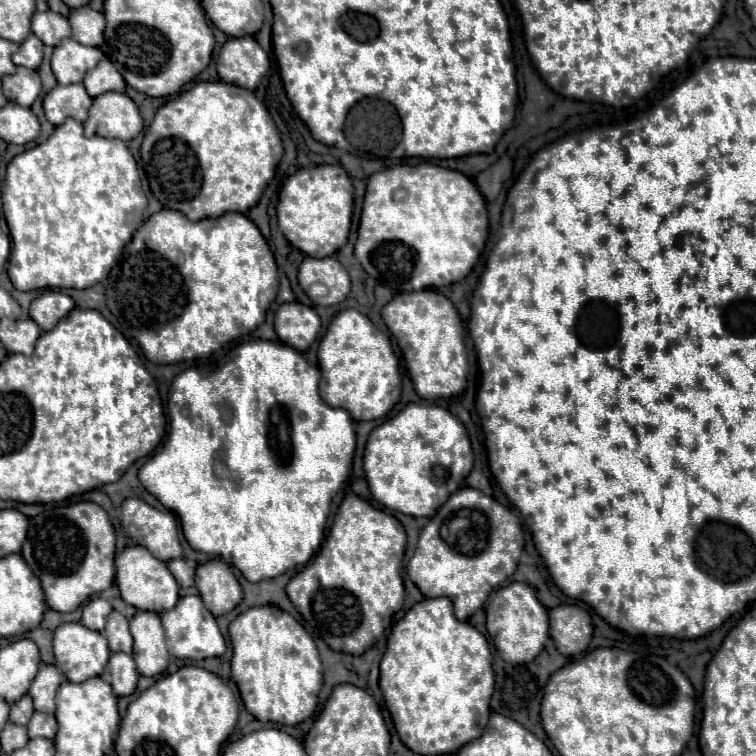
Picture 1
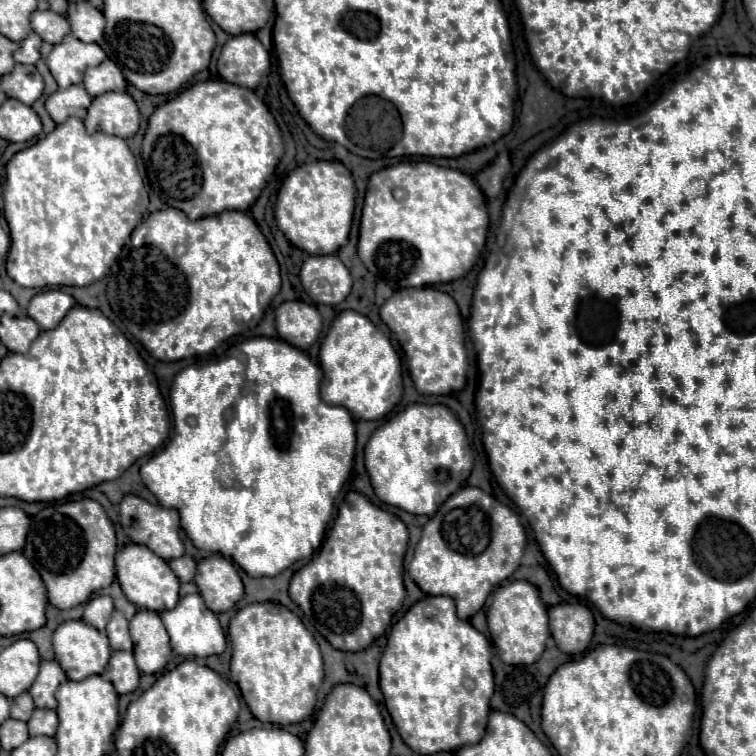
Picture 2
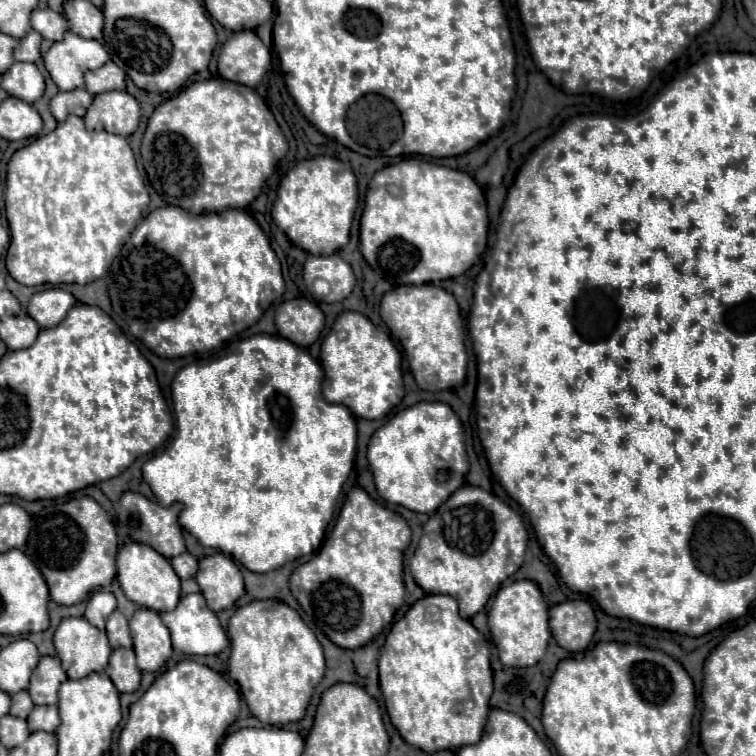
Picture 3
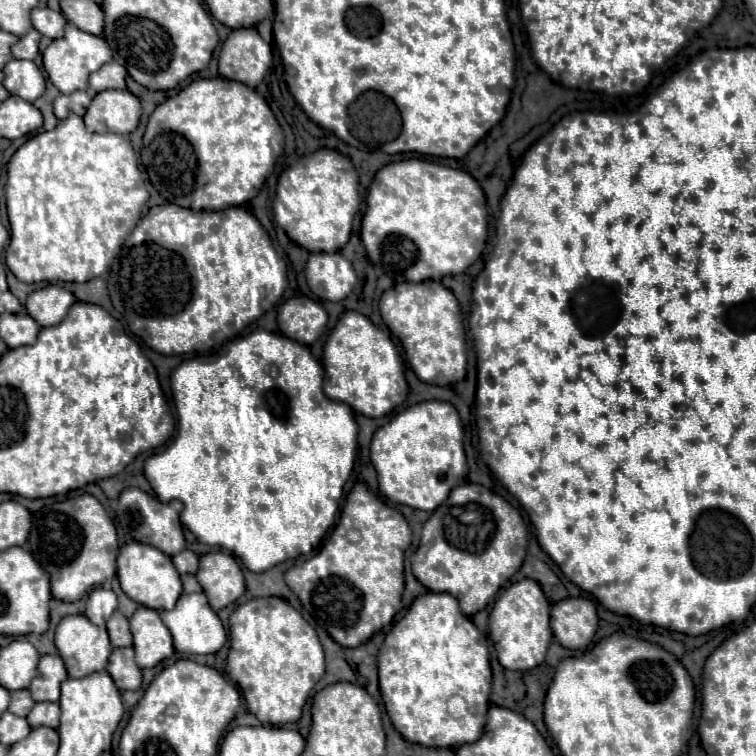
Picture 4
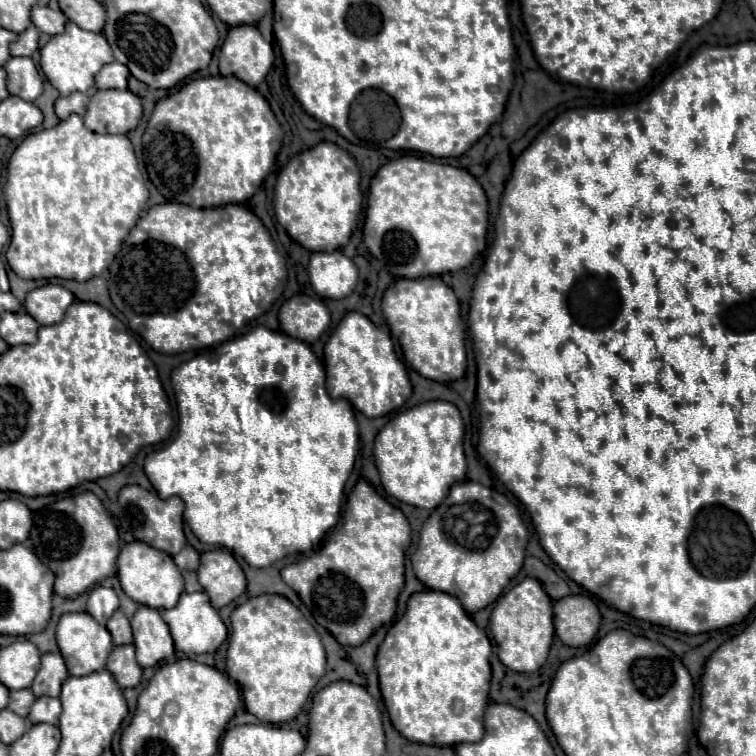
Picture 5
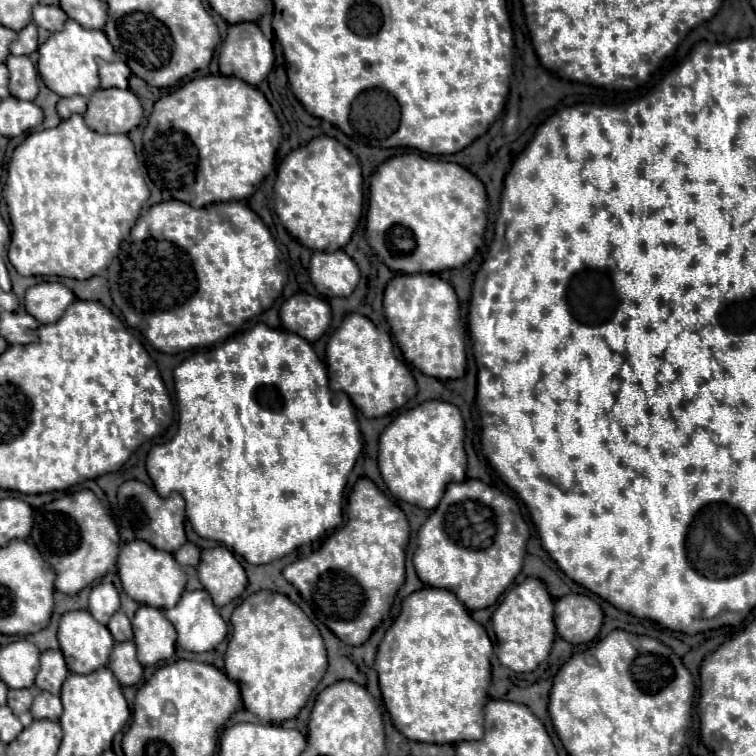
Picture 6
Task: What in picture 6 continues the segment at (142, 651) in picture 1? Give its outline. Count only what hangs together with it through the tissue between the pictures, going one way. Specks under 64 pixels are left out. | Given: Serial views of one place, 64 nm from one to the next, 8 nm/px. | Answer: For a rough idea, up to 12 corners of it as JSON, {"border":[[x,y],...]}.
{"border":[[140,606],[132,618],[142,666],[170,660],[176,630],[162,610]]}

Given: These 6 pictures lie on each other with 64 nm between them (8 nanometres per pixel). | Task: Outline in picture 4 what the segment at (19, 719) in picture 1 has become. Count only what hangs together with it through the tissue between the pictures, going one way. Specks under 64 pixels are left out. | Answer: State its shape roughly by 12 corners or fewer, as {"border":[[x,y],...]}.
{"border":[[28,690],[12,692],[10,712],[26,716],[32,710]]}

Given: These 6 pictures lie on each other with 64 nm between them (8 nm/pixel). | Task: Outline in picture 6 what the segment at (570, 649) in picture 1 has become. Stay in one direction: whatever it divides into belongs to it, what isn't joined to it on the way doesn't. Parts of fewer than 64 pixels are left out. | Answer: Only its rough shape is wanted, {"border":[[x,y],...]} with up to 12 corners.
{"border":[[584,594],[556,600],[556,632],[592,642],[602,608]]}

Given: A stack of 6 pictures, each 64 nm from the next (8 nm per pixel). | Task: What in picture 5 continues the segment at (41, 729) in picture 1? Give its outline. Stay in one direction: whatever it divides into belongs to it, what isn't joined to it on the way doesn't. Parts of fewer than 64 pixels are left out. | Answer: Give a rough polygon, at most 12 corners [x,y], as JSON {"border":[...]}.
{"border":[[38,698],[30,708],[32,724],[58,724],[60,700]]}

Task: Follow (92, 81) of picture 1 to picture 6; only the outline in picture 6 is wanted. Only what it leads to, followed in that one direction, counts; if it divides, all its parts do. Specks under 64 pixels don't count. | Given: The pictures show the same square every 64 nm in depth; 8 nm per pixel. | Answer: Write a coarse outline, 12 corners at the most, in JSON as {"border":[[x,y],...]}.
{"border":[[100,64],[100,88],[128,88],[130,68]]}

